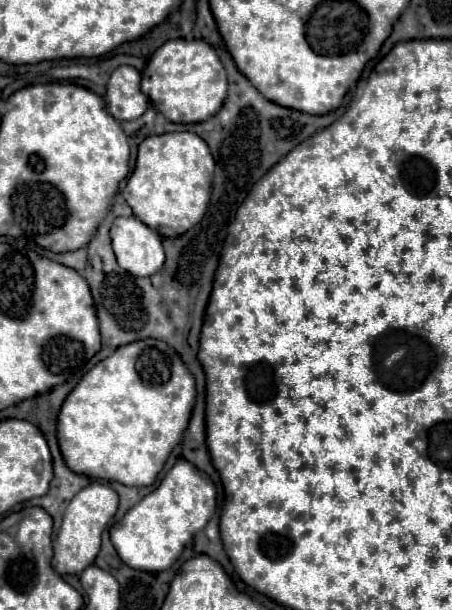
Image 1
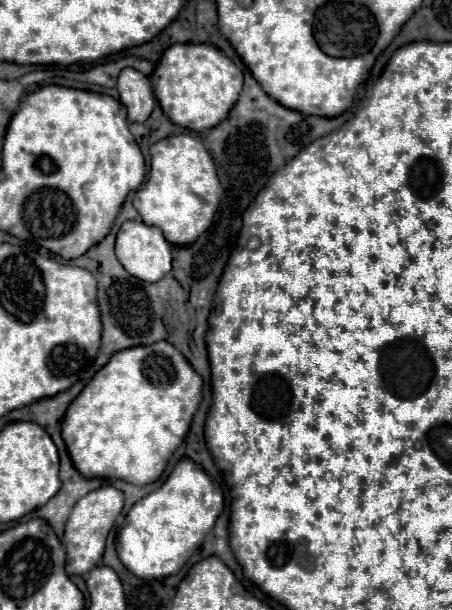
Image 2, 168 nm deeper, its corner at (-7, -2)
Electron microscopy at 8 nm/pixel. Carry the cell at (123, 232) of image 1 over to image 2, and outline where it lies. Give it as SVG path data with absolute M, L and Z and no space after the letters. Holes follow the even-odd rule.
M129 220L121 224L115 242L115 254L123 268L143 282L157 282L171 270L171 244L163 238L159 228L147 226L141 220Z

